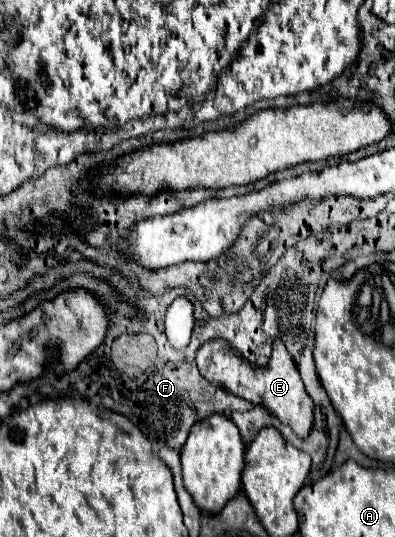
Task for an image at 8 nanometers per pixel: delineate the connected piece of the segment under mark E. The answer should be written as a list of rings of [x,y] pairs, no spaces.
[[[211,340],[205,342],[197,352],[197,368],[203,374],[203,378],[207,378],[209,382],[217,382],[223,388],[227,388],[231,394],[251,404],[263,406],[273,416],[277,416],[283,424],[291,426],[299,438],[307,438],[313,426],[313,400],[305,392],[299,370],[281,340],[273,342],[273,356],[265,368],[245,362],[239,356],[239,352],[231,348],[225,340]]]

